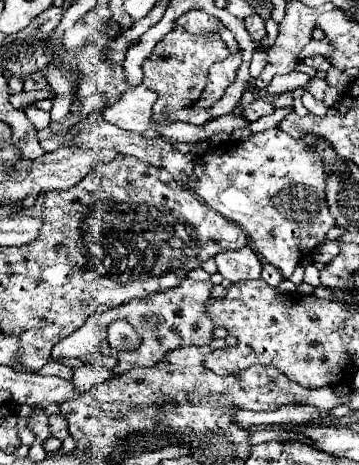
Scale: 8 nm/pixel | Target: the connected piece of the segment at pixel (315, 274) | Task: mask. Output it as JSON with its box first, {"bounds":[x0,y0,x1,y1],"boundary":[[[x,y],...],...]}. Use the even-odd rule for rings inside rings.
{"bounds":[303,264,321,287],"boundary":[[[310,264],[305,268],[303,282],[313,287],[321,285],[319,270],[313,264]]]}

